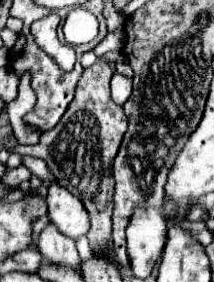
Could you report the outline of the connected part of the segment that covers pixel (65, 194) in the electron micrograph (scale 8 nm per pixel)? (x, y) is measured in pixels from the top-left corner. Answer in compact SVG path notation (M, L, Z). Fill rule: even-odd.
M57 184L49 186L47 216L49 222L55 224L57 230L61 230L67 238L77 240L81 236L87 236L89 216L83 202L79 202L79 198Z

